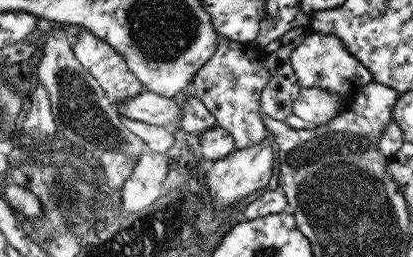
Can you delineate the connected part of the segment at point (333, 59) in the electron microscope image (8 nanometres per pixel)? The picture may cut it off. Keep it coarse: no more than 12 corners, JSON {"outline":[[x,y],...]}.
{"outline":[[339,36],[291,53],[302,87],[334,92],[338,114],[373,76]]}

